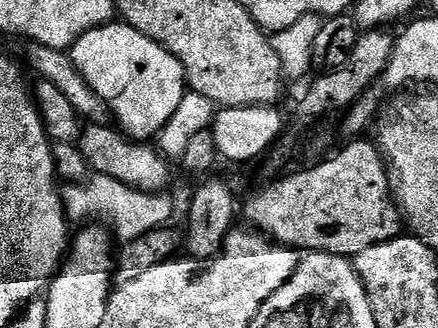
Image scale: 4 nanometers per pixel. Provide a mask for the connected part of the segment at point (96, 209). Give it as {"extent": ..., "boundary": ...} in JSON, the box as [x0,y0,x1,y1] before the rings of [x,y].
{"extent":[60,174,174,243],"boundary":[[[102,174],[87,177],[85,182],[63,185],[60,193],[62,209],[71,223],[85,223],[87,220],[97,219],[99,223],[109,227],[119,243],[131,242],[136,240],[136,236],[144,236],[144,232],[166,226],[174,214],[174,206],[165,198],[165,193],[146,193],[139,189],[123,188],[121,185],[112,184],[111,178]]]}

